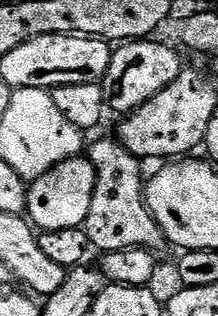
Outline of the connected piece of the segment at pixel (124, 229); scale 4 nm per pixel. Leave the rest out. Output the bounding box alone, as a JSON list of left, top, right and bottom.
[84,137,167,253]

